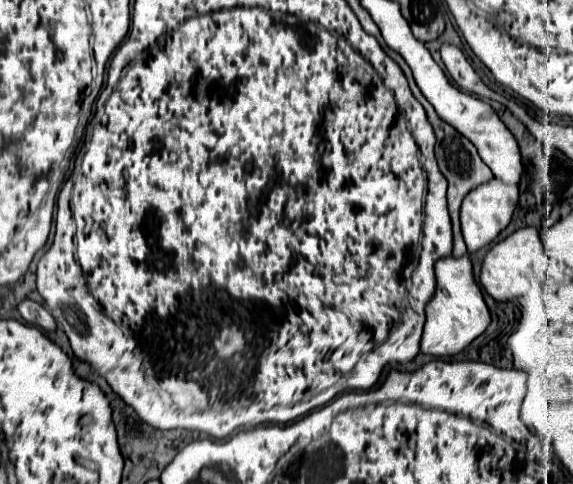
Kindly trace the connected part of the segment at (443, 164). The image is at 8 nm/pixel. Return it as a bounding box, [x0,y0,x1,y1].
[422,104,494,258]

